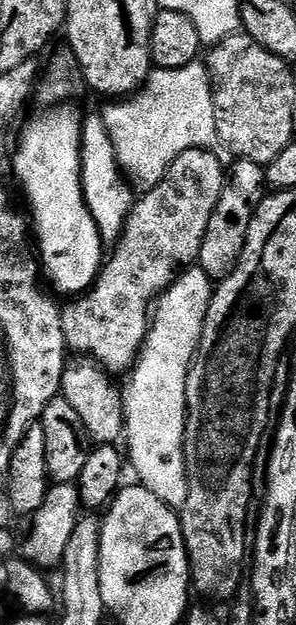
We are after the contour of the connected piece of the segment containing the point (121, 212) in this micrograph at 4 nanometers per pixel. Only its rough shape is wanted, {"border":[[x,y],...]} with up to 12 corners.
{"border":[[82,120],[82,192],[103,240],[117,243],[136,195],[108,125]]}

